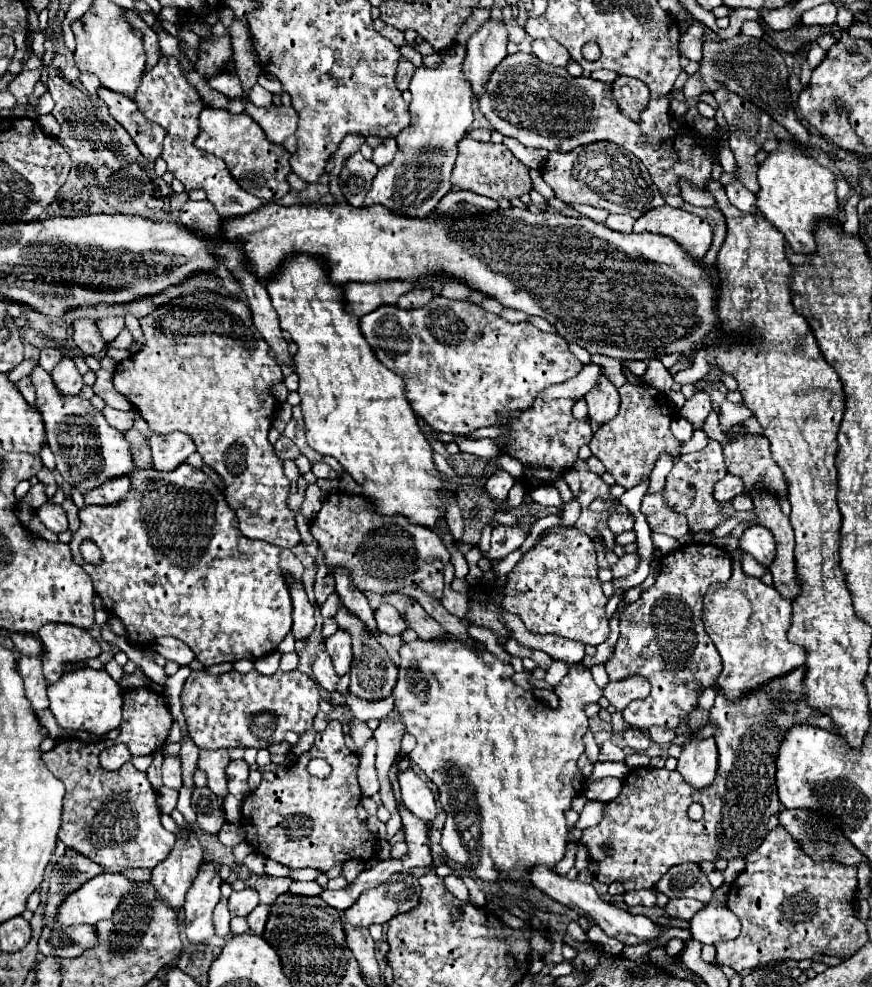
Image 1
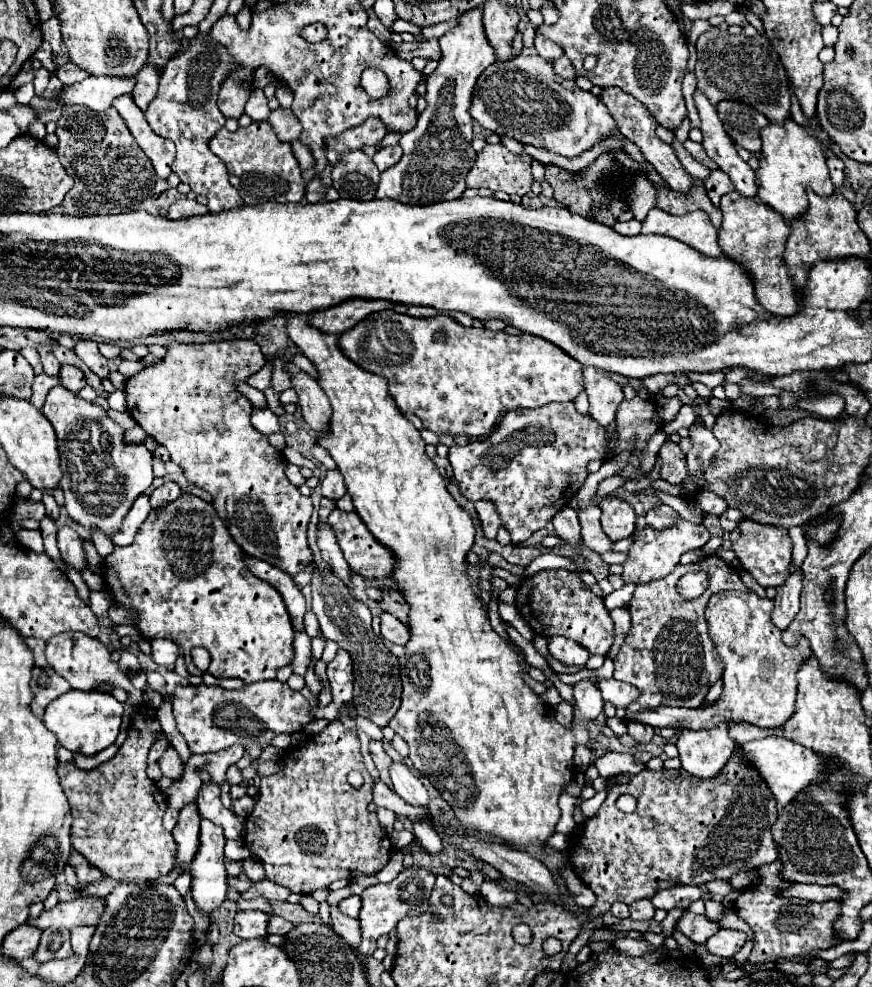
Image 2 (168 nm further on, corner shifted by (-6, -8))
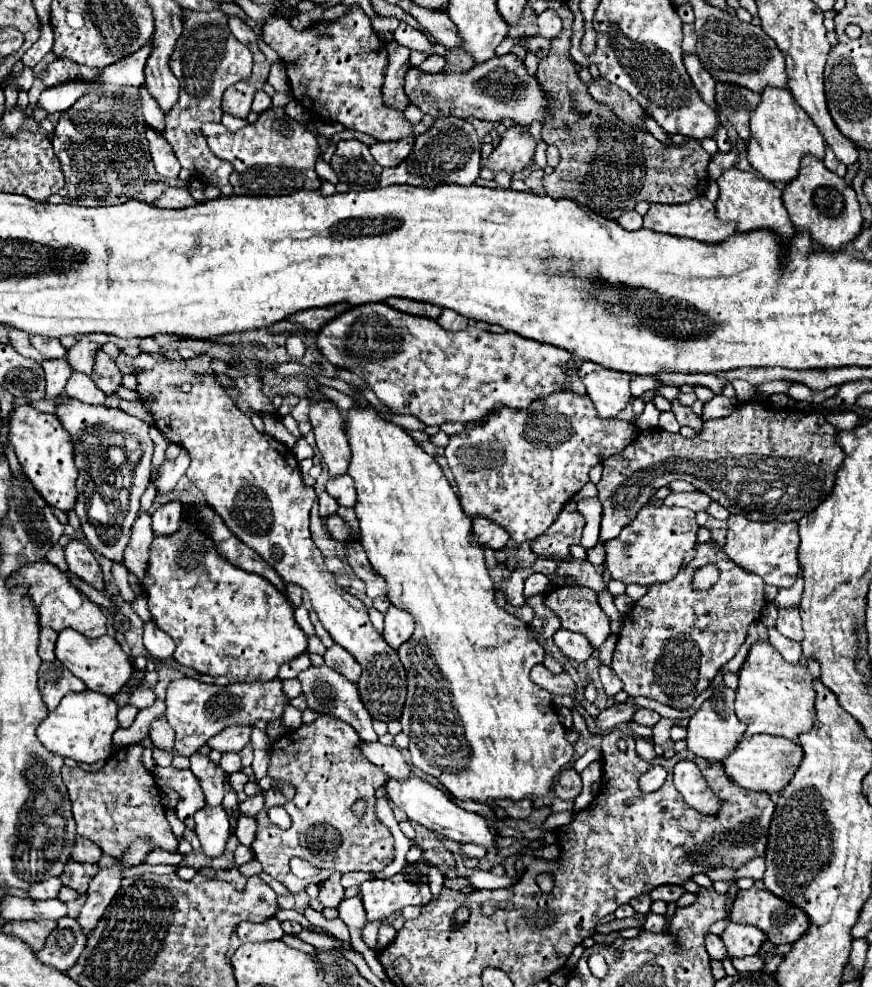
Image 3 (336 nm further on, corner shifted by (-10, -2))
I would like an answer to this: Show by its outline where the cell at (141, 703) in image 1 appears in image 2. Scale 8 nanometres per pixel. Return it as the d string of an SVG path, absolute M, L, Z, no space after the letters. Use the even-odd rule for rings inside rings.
M139 707L135 715L151 715L151 729L135 719L127 741L113 759L93 771L81 771L73 763L59 763L57 767L59 783L73 815L71 845L115 881L155 881L171 873L177 855L173 835L161 825L167 809L165 795L145 775L149 747L161 731L157 711L153 707Z

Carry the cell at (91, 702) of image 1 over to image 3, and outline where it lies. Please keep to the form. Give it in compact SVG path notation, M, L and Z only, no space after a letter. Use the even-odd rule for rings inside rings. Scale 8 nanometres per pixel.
M89 689L81 693L67 693L59 707L47 715L47 719L39 725L37 737L39 741L53 753L61 757L71 757L83 763L95 763L99 759L109 759L111 755L111 735L117 725L117 703L113 697L103 693L93 693Z

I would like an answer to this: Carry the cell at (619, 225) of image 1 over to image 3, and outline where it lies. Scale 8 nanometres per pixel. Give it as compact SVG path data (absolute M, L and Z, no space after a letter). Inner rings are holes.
M625 211L617 221L619 221L621 227L625 227L627 231L637 231L637 229L641 229L643 217L641 217L637 211Z

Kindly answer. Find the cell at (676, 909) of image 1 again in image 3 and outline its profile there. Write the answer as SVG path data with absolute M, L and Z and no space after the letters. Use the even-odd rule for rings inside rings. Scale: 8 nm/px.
M707 933L705 935L705 947L707 947L707 953L711 955L711 959L719 959L719 961L727 959L727 949L725 949L723 941L717 935Z

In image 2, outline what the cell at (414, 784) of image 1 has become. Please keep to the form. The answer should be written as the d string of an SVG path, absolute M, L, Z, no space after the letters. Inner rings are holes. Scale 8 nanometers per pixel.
M393 761L389 765L389 777L393 783L393 789L405 799L411 801L411 805L427 805L427 789L425 785L409 771L409 767L401 761Z

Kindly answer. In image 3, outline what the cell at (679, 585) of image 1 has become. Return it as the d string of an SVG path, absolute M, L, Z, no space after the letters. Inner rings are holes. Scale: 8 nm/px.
M701 545L697 547L695 559L681 567L675 579L667 583L653 583L647 587L647 593L633 605L633 609L623 619L623 629L619 633L619 641L615 647L611 669L621 677L623 691L627 691L631 697L649 697L663 705L685 709L689 707L695 697L705 691L713 677L719 673L719 669L735 657L739 647L743 645L747 637L747 627L759 619L761 609L765 605L763 595L763 579L755 573L743 571L739 565L735 565L723 551L717 551L713 547ZM707 563L717 563L721 575L717 585L713 585L707 591L695 591L691 589L691 575L697 567L703 567Z

